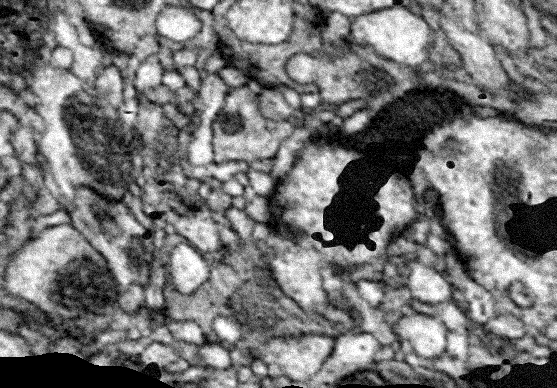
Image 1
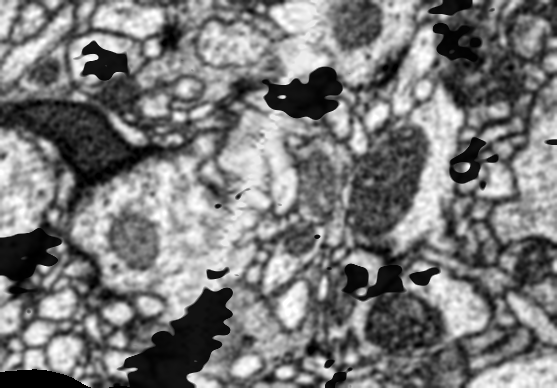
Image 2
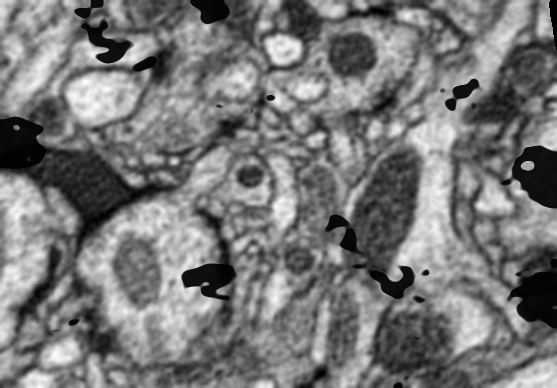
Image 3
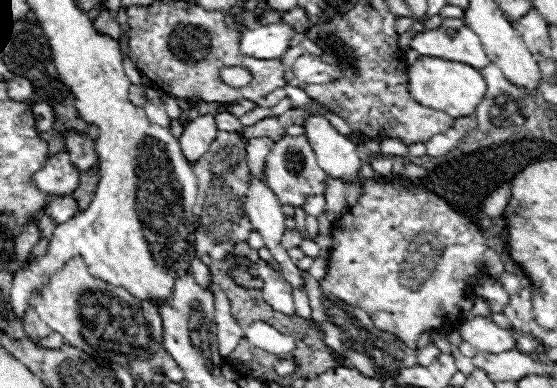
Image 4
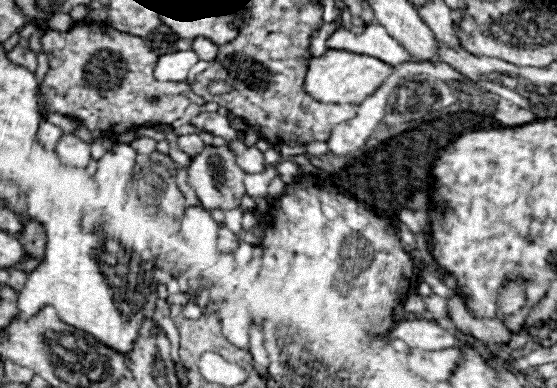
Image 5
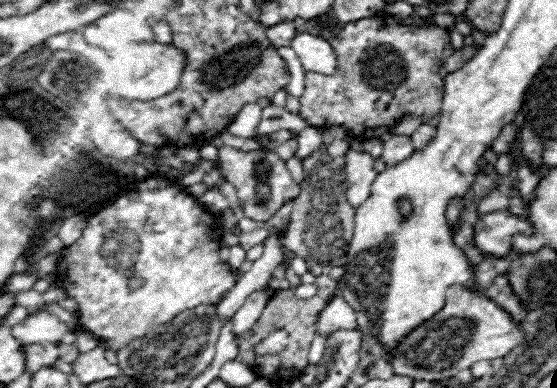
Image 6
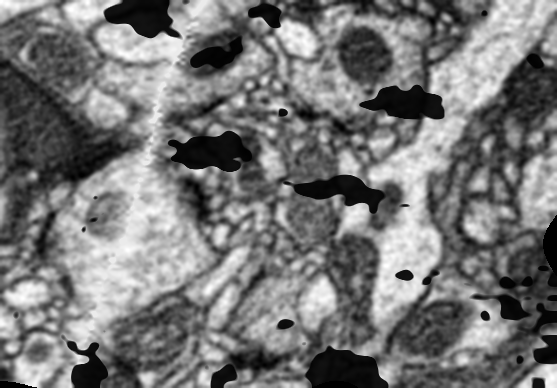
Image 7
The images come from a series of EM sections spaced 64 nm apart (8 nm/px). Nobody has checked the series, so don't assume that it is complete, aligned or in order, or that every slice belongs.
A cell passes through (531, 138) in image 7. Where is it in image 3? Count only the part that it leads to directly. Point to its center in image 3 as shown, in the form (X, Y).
(535, 103)

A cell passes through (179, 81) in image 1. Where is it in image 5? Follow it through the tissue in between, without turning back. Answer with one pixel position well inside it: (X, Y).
(145, 145)

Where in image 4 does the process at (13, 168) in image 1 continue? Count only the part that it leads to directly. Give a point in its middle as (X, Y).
(63, 209)

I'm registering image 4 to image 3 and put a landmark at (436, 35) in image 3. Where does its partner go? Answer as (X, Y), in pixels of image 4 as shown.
(113, 15)

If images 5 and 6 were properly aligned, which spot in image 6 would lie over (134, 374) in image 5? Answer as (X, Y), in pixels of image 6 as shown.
(363, 356)

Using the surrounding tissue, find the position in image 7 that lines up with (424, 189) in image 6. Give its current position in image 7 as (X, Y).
(410, 174)

